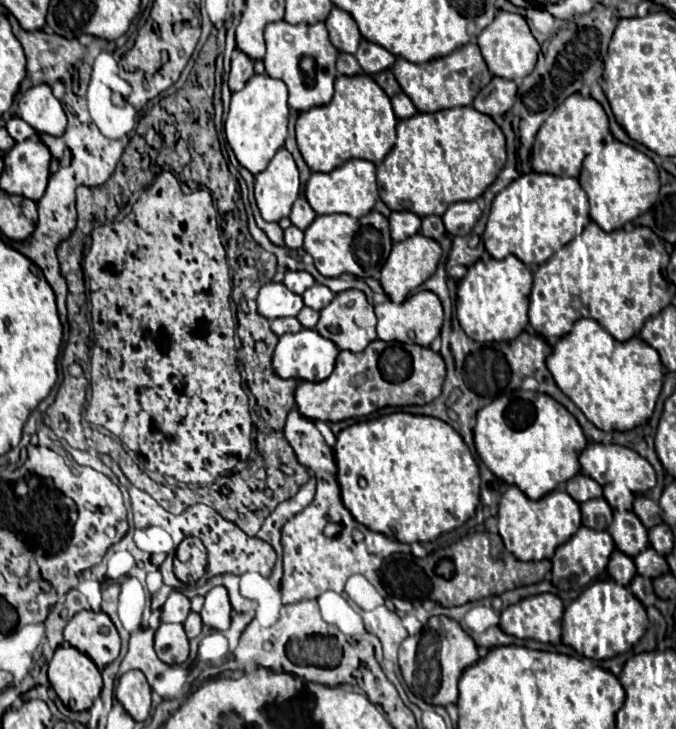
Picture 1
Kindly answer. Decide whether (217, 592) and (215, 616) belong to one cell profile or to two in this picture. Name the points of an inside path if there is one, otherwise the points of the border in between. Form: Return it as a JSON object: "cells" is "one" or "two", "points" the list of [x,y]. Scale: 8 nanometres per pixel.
{"cells":"one","points":[[215,604]]}

